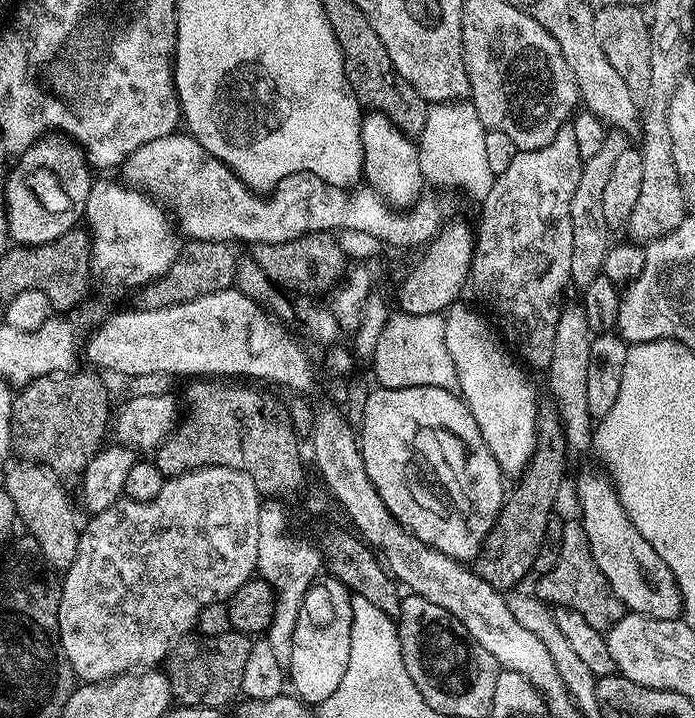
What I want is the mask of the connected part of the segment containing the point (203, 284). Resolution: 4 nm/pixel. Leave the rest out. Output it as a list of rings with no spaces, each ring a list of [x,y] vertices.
[[[188,240],[180,249],[180,257],[174,262],[174,266],[170,266],[170,270],[166,270],[164,276],[159,276],[150,284],[145,284],[139,289],[140,296],[139,307],[144,310],[158,310],[159,308],[169,308],[170,306],[178,306],[182,302],[190,302],[199,296],[206,294],[214,294],[218,290],[226,290],[233,287],[236,276],[236,256],[231,252],[227,243],[219,240]]]

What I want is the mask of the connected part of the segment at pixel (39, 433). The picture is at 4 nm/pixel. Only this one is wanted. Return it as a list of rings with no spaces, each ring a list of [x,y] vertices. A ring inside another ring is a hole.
[[[81,370],[61,372],[54,376],[38,378],[34,382],[30,382],[26,387],[19,389],[19,391],[15,393],[12,401],[12,452],[15,453],[19,459],[45,464],[47,468],[54,470],[56,475],[61,478],[67,478],[67,476],[79,477],[89,462],[95,458],[96,453],[101,451],[102,445],[105,443],[105,441],[103,442],[104,435],[110,432],[110,416],[108,420],[108,388],[95,376],[95,374],[97,375],[95,371],[92,371],[93,373],[80,371]]]

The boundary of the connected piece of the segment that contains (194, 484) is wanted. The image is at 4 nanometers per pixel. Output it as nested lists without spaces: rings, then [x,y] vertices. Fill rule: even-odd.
[[[199,468],[175,478],[165,479],[162,490],[158,490],[158,494],[153,500],[121,498],[114,501],[106,510],[95,513],[91,517],[92,521],[83,525],[78,542],[78,554],[72,565],[63,573],[64,584],[62,580],[59,585],[58,630],[60,631],[60,645],[69,658],[72,673],[76,675],[77,681],[113,680],[116,676],[131,673],[137,666],[144,670],[155,669],[168,656],[166,654],[175,646],[176,640],[183,641],[189,635],[187,632],[191,633],[195,629],[200,611],[211,604],[227,601],[244,583],[253,579],[257,575],[258,514],[261,503],[260,491],[244,472],[233,468]]]

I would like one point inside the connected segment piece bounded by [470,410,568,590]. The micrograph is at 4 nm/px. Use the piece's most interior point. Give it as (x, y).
(510, 550)

